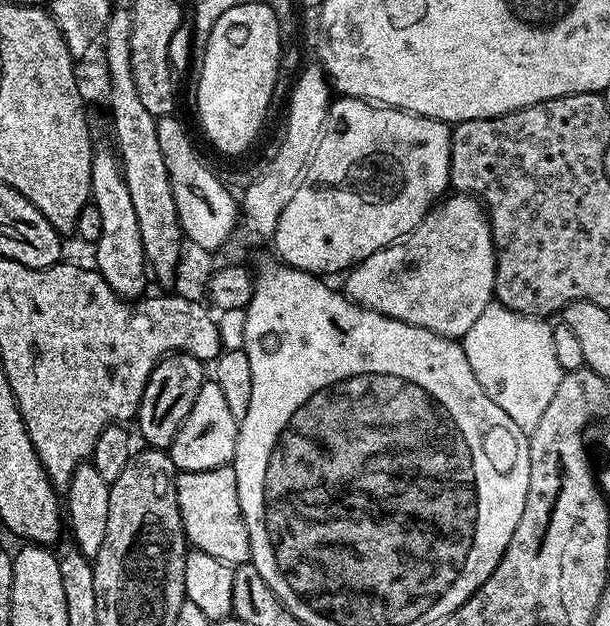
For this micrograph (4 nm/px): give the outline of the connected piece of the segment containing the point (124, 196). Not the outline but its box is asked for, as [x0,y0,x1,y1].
[91,147,149,301]

